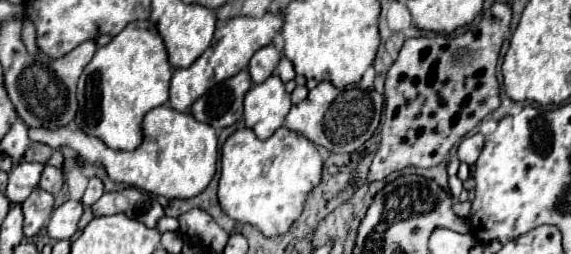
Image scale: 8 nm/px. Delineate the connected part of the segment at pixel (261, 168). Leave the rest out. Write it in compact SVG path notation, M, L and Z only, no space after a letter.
M285 126L267 140L259 140L249 128L235 130L221 148L221 210L239 222L257 226L265 236L285 234L301 214L309 190L319 184L321 168L323 158L315 144Z

